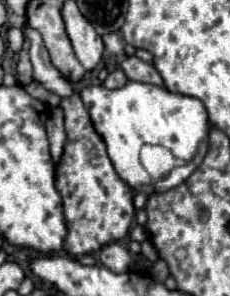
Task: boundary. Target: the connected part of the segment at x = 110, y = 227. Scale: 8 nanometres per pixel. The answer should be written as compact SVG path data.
M74 93L64 97L60 107L64 109L64 129L68 137L56 171L56 189L62 195L64 221L68 229L64 237L64 251L80 257L94 253L108 243L124 239L136 209L132 205L132 189L114 171L114 165L106 153L106 145L94 131L82 99Z

